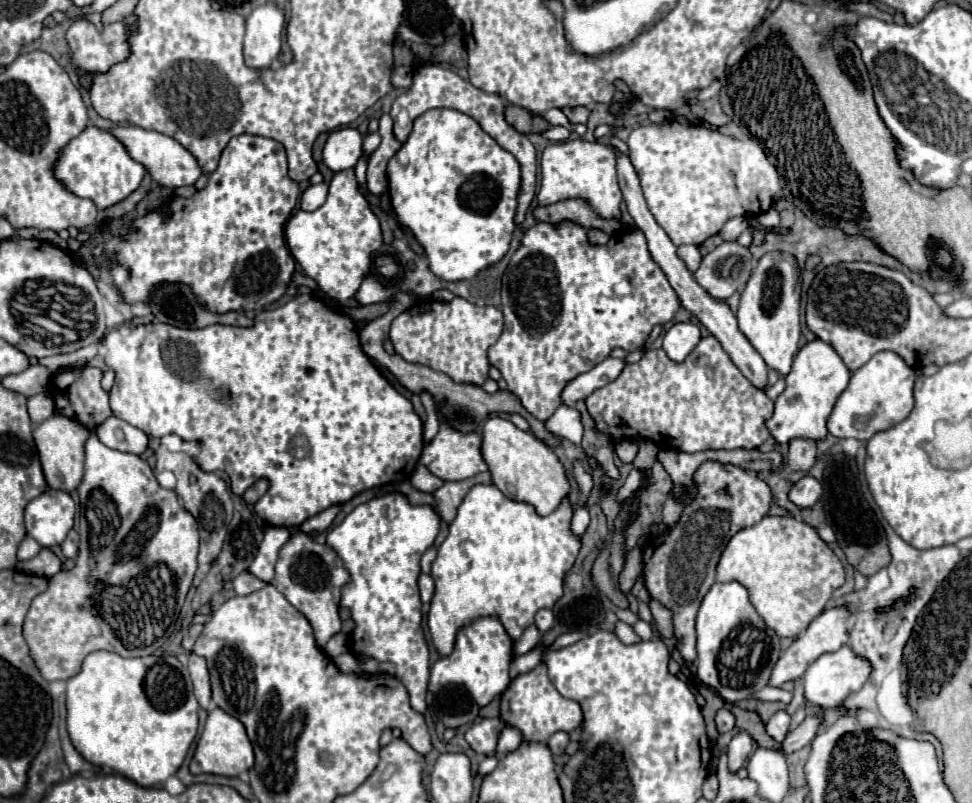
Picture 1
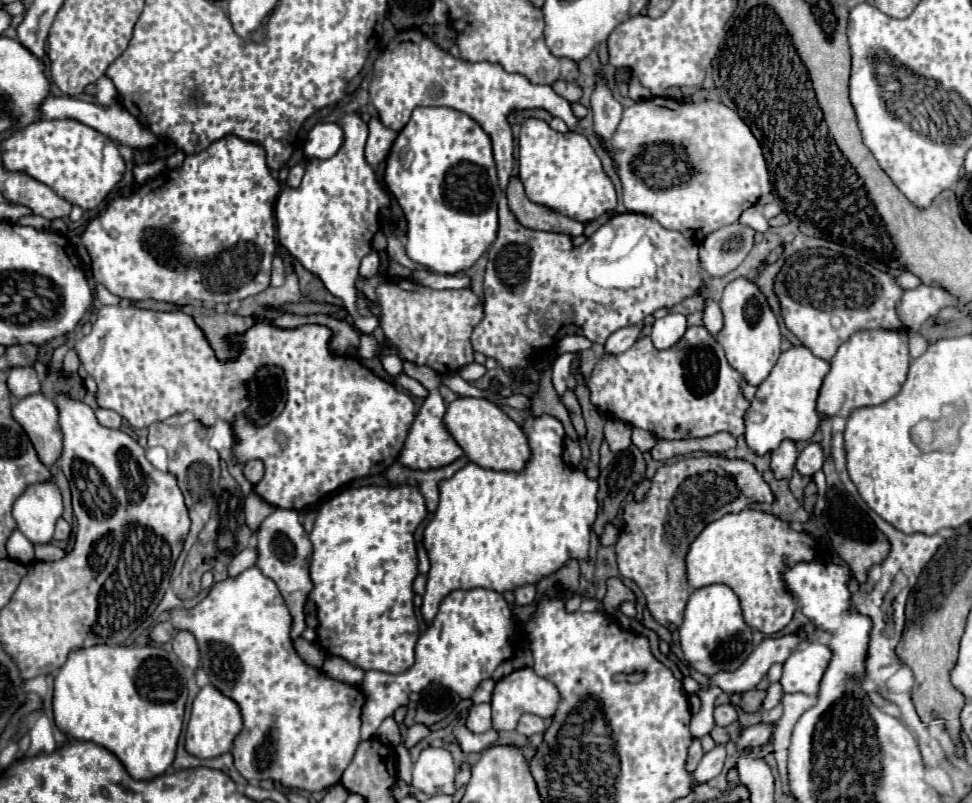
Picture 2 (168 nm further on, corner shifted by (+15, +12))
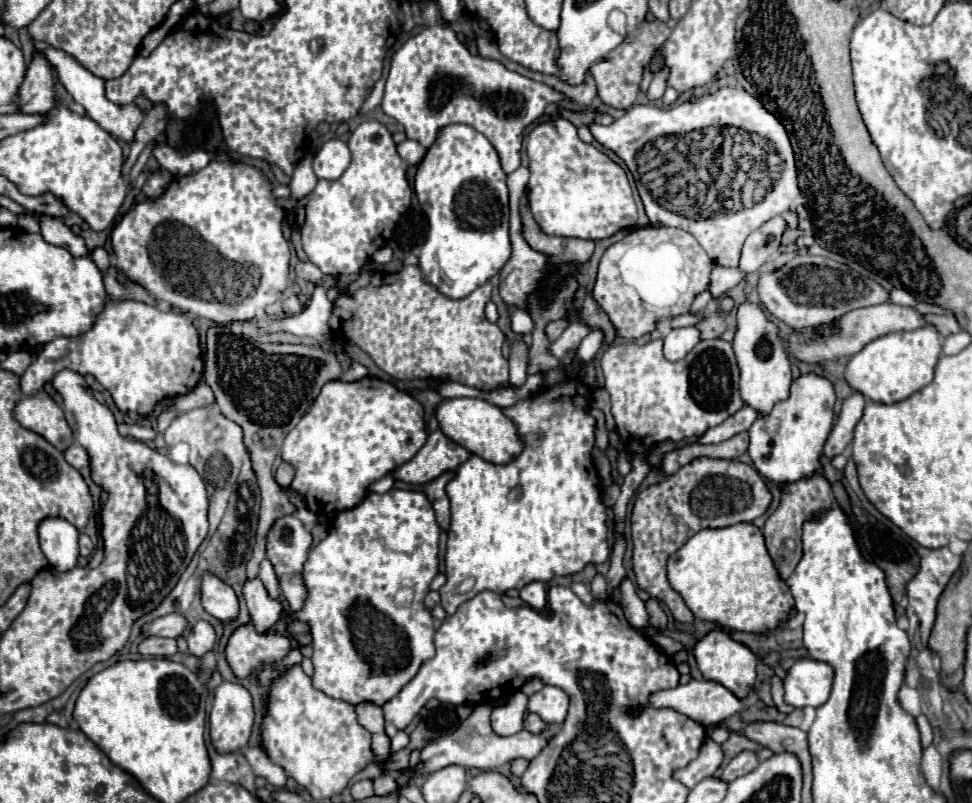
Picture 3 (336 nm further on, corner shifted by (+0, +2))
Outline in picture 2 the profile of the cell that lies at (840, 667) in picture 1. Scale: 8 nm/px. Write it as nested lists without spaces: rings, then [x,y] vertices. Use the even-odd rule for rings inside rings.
[[[809,643],[803,649],[797,649],[783,663],[781,685],[785,693],[807,693],[815,695],[819,691],[819,683],[829,667],[833,651],[825,645]]]

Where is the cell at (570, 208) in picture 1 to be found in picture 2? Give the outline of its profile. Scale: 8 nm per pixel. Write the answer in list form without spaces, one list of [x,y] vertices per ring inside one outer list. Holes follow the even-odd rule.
[[[511,177],[509,187],[507,187],[507,201],[509,201],[509,209],[521,221],[521,225],[525,225],[529,229],[569,233],[571,237],[581,235],[585,231],[585,223],[565,217],[561,213],[555,213],[545,205],[537,205],[533,201],[529,201],[529,197],[525,197],[525,193],[521,189],[519,177]]]

